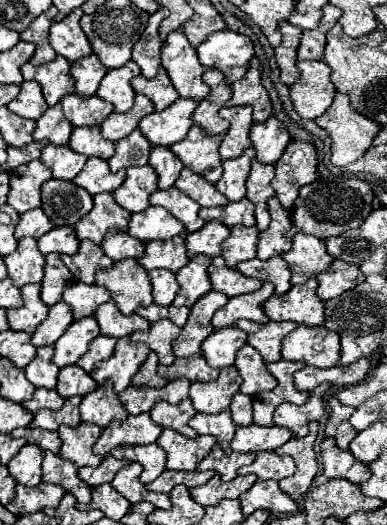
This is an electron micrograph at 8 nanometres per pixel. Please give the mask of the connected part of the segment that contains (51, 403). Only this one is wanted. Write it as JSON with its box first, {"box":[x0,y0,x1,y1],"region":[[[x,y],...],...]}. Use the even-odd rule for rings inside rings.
{"box":[22,389,64,413],"region":[[[36,389],[34,397],[30,401],[24,401],[22,405],[32,413],[36,413],[40,409],[56,411],[56,409],[60,409],[64,405],[64,399],[56,393],[56,389]]]}

